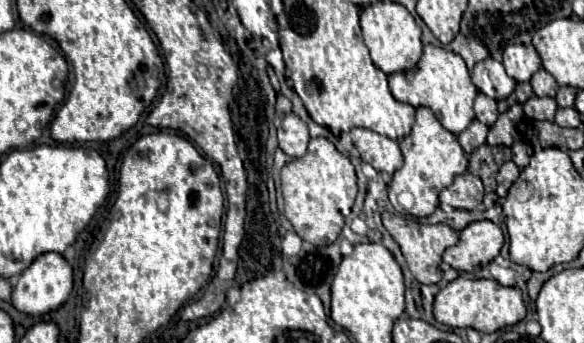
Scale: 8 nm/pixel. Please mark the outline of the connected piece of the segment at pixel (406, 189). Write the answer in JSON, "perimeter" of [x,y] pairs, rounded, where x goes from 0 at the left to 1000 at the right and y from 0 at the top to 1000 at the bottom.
{"perimeter":[[[712,315],[712,356],[705,385],[685,414],[685,437],[692,478],[675,501],[675,525],[664,542],[668,589],[685,624],[729,636],[747,612],[753,560],[771,542],[784,507],[798,501],[801,466],[781,397],[767,385],[733,315]]]}

